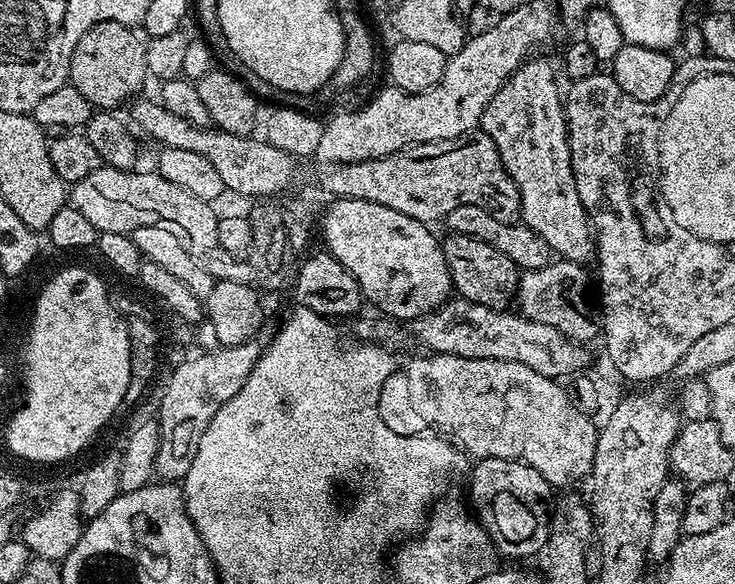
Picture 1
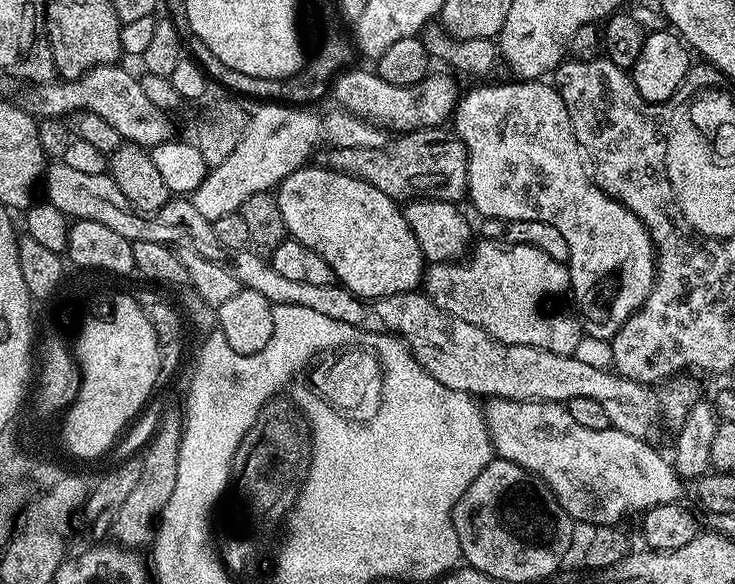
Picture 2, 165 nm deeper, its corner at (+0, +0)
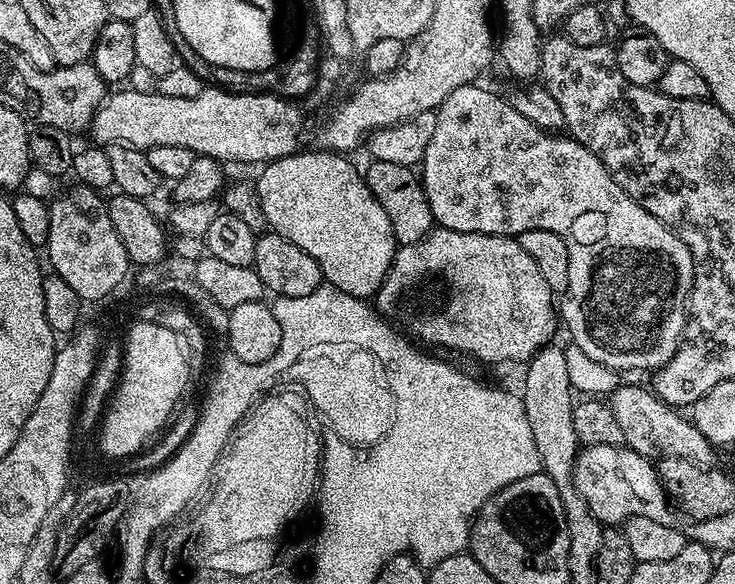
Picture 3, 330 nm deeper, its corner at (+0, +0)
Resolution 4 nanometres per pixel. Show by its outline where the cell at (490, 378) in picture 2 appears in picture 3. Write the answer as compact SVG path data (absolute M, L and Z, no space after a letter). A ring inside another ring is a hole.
M624 382L610 394L614 418L618 418L618 426L622 426L624 444L649 458L669 456L686 458L701 466L711 465L713 445L709 444L706 438L702 438L702 434L692 424L691 419L672 405L659 400L647 387L644 388Z

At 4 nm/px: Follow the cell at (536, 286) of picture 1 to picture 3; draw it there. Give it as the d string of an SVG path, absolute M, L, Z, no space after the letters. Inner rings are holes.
M439 226L433 227L426 238L397 247L396 257L376 292L374 304L379 315L399 326L421 345L449 348L452 352L473 356L484 364L523 365L541 348L553 343L556 324L558 328L554 293L546 286L546 278L542 278L534 258L522 250L519 239L459 232Z

